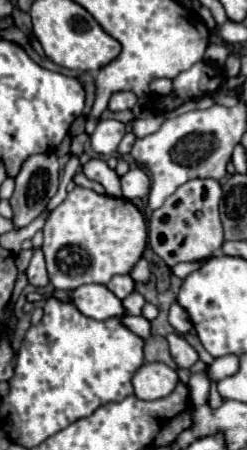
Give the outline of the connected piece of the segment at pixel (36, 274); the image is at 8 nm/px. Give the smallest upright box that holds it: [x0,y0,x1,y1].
[27,249,49,287]

